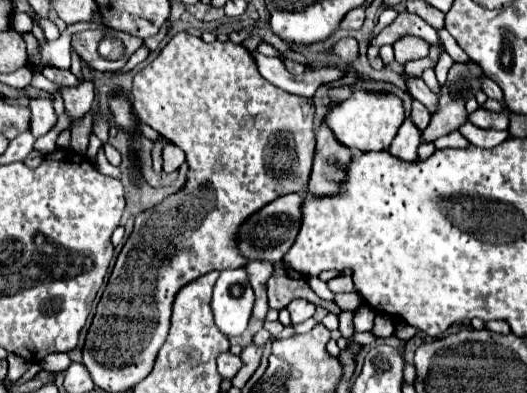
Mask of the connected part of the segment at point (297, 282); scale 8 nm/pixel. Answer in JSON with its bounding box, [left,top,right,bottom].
[267,261,327,311]

